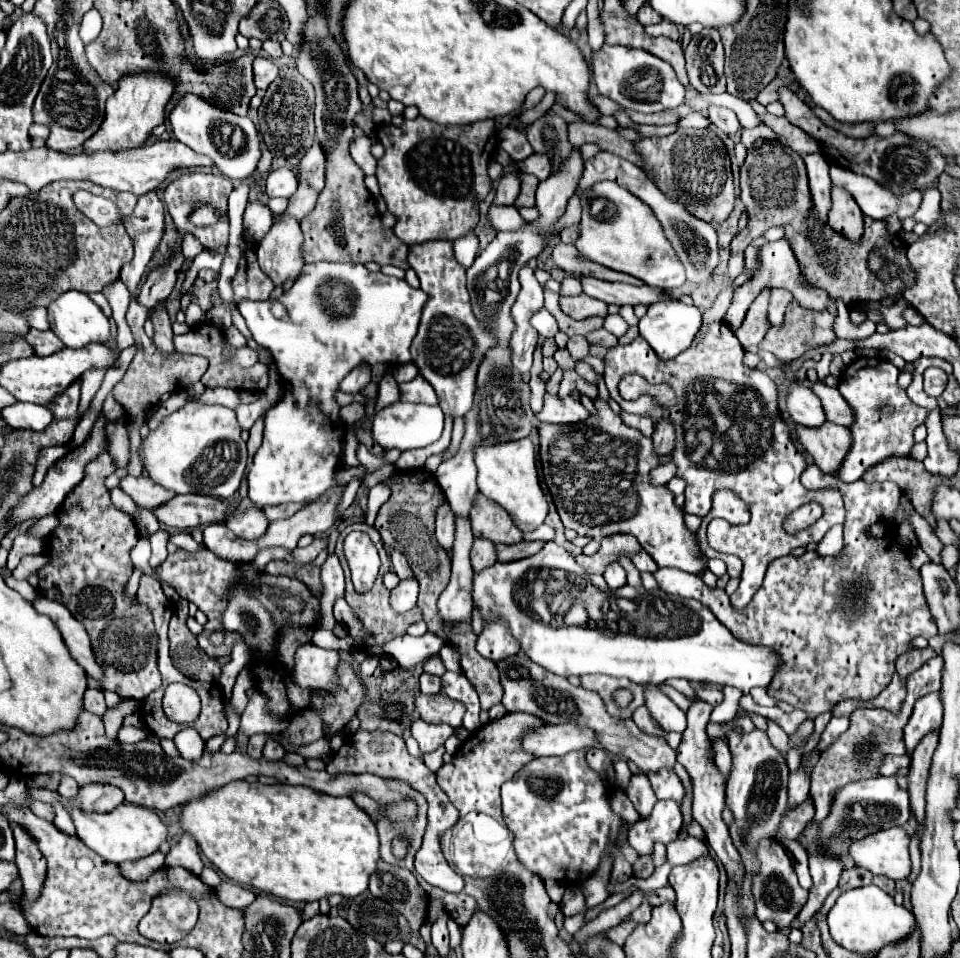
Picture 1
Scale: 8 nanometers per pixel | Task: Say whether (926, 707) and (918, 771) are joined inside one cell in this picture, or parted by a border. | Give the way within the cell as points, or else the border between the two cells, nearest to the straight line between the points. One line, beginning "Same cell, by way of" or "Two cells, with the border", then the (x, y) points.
Two cells, with the border (913, 753), (913, 750), (925, 737), (925, 734), (928, 734), (931, 730), (940, 729)

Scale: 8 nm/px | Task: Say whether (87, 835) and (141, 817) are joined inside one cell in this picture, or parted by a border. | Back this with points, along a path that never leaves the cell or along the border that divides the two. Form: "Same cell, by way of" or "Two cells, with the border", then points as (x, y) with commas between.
Same cell, by way of (130, 834)

